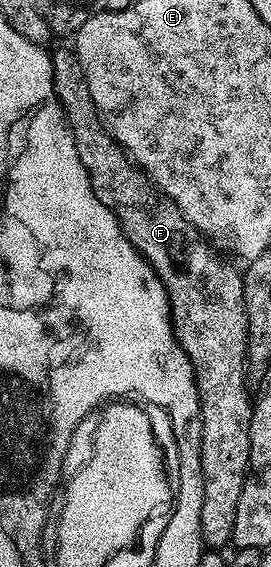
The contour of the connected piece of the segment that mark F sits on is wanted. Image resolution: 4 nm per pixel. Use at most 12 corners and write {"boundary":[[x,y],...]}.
{"boundary":[[54,93],[96,198],[166,291],[200,406],[201,541],[230,544],[250,467],[243,273],[94,109]]}

